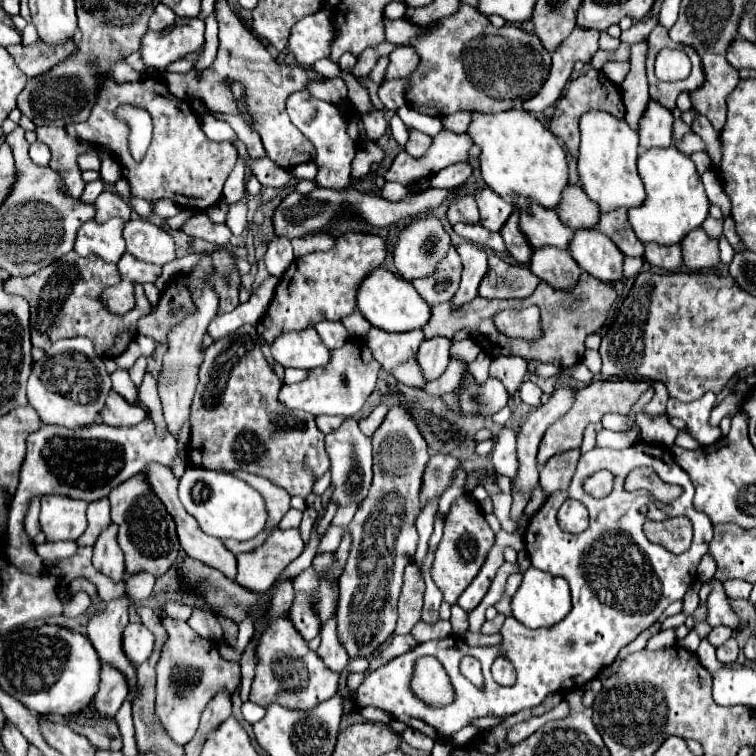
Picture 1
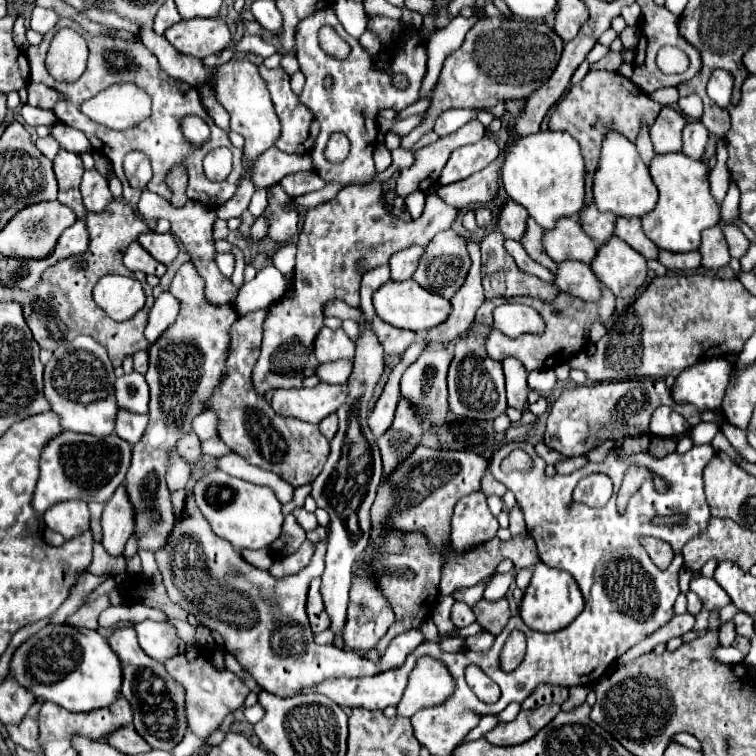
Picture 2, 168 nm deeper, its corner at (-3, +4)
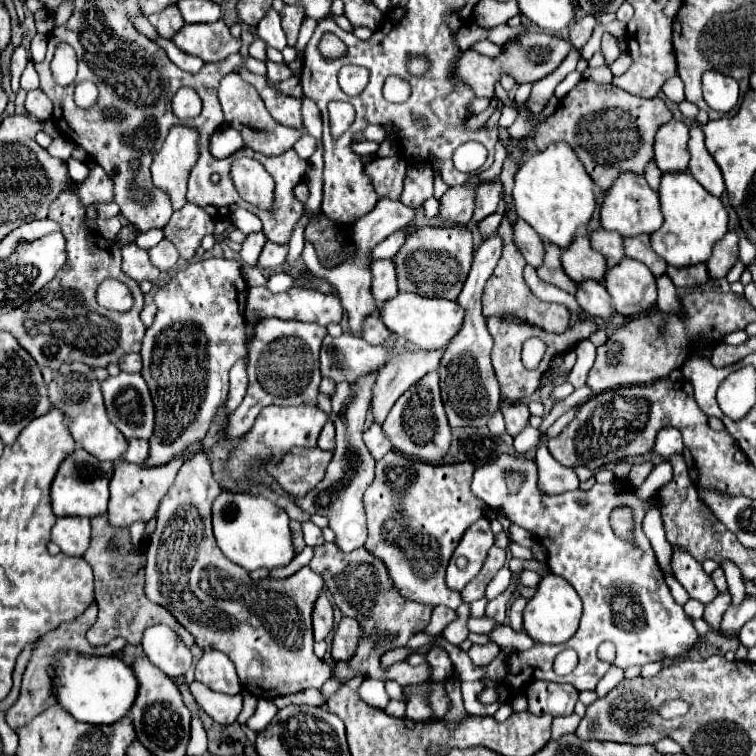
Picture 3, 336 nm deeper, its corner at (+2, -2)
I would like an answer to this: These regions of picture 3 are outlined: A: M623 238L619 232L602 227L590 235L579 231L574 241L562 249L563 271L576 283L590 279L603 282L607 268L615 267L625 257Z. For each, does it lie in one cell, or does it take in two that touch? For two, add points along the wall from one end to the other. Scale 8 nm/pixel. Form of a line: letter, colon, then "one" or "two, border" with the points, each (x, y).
A: two, border (589, 235), (590, 245), (604, 257), (608, 267)

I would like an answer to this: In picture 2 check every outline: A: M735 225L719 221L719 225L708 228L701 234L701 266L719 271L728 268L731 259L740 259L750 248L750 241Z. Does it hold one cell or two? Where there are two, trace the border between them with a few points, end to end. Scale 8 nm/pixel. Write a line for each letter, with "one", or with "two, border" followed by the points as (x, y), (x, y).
A: two, border (719, 224), (725, 241), (731, 258)

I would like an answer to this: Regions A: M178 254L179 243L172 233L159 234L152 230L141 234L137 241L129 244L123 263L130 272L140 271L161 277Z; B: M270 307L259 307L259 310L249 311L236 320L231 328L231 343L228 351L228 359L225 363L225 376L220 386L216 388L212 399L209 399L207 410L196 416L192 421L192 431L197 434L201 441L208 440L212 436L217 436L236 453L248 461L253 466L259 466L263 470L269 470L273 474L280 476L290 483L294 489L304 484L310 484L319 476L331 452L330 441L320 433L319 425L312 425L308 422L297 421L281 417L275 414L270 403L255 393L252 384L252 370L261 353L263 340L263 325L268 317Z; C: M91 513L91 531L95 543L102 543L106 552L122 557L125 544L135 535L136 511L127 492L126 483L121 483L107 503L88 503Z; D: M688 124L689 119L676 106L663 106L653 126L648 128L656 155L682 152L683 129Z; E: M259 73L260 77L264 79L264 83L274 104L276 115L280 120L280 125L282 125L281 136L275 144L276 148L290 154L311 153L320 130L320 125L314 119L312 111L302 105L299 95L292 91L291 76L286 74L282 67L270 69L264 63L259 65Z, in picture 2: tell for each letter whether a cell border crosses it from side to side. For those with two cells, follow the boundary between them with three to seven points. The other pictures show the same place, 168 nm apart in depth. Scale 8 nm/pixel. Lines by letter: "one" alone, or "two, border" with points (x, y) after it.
A: two, border (136, 241), (151, 255), (166, 267)
B: two, border (207, 409), (210, 408), (218, 417), (218, 434)
C: two, border (105, 503), (100, 514), (101, 542)
D: one
E: one

